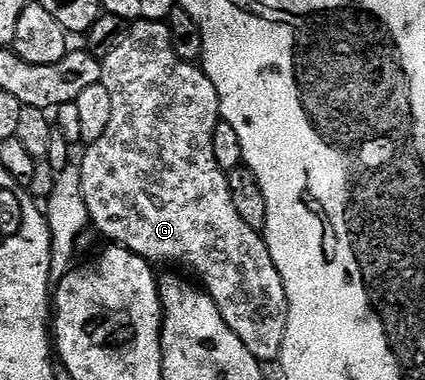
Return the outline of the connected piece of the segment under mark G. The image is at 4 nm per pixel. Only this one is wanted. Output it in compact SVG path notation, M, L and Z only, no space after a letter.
M141 20L132 23L128 27L121 46L117 46L117 50L113 50L108 56L102 57L101 63L103 65L101 83L105 86L105 90L109 90L109 103L113 106L113 118L109 122L105 134L101 134L101 138L97 138L97 142L86 145L85 151L87 153L84 154L83 160L79 164L81 194L84 195L85 205L88 207L90 223L93 225L94 231L100 237L108 236L111 239L108 241L112 245L127 248L130 252L136 252L138 256L145 257L148 262L160 260L163 264L184 264L185 267L191 268L192 274L190 273L190 275L198 281L203 291L211 297L211 300L217 306L217 310L221 310L221 318L225 318L229 330L233 330L233 334L237 334L237 338L241 338L241 342L245 342L249 354L253 354L261 362L267 362L267 360L271 360L271 362L278 361L279 351L285 342L285 330L287 329L285 286L281 274L269 254L267 241L261 235L260 229L248 226L241 219L241 214L237 214L237 206L233 206L231 201L231 191L227 181L228 173L223 172L221 166L217 166L217 158L213 158L213 134L215 133L215 127L221 122L219 99L213 82L209 82L209 78L203 73L202 67L196 66L192 61L177 58L177 54L173 50L169 30L166 23L161 20Z

